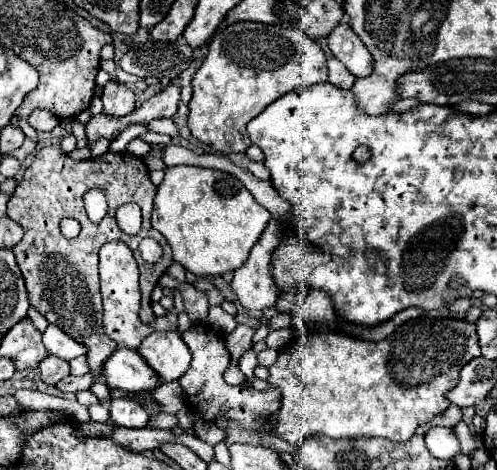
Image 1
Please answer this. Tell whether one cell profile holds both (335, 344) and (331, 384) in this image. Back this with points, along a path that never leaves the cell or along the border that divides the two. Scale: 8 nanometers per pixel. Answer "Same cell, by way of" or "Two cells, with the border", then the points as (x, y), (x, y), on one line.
Same cell, by way of (328, 361)

